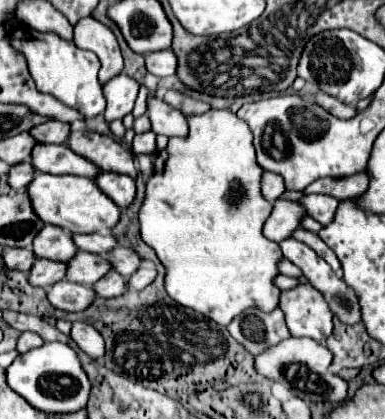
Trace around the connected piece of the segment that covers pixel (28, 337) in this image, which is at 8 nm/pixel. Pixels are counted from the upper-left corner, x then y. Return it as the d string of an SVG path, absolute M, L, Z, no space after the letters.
M23 332L19 342L17 342L17 350L23 354L27 350L33 350L33 348L41 346L41 344L43 344L43 338L39 334L35 334L35 332Z

